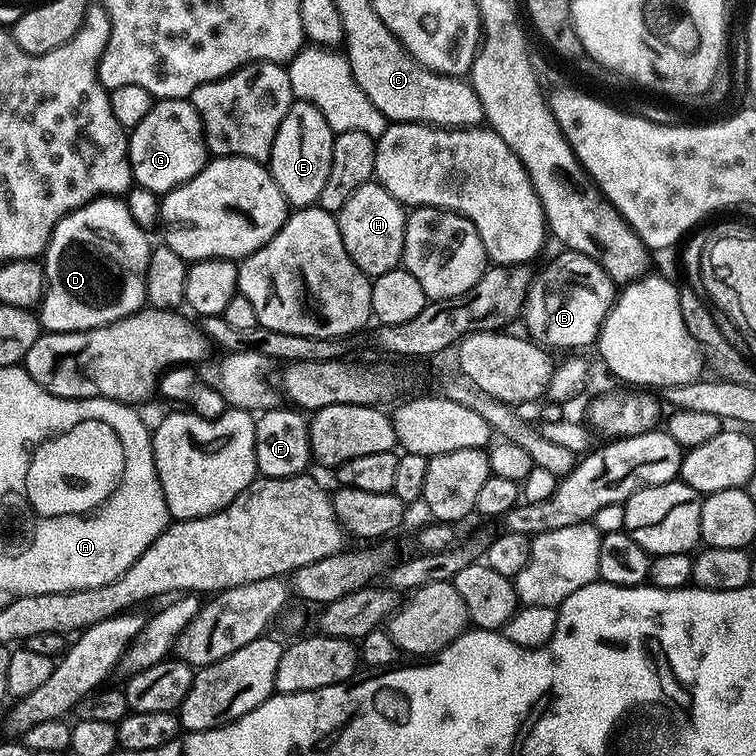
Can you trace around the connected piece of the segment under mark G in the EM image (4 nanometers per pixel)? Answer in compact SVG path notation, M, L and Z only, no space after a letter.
M157 99L152 105L150 114L138 122L138 126L131 129L128 137L128 161L132 167L132 179L141 188L149 188L151 192L163 194L171 188L184 184L194 174L198 174L208 163L210 153L204 144L204 128L200 124L200 116L192 105L191 99L162 100Z

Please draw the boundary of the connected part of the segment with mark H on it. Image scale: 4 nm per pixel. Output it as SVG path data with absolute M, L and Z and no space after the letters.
M369 182L358 186L350 198L346 198L338 213L342 242L346 246L346 254L354 263L366 256L372 256L372 278L381 276L397 267L404 255L404 221L405 205L387 192L378 182Z

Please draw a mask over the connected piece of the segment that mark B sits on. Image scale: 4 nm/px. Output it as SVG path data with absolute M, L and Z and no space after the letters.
M560 250L541 272L533 275L524 297L522 321L528 327L527 335L545 349L584 350L582 348L587 344L595 345L600 326L612 308L613 299L614 282L599 259L581 252Z

